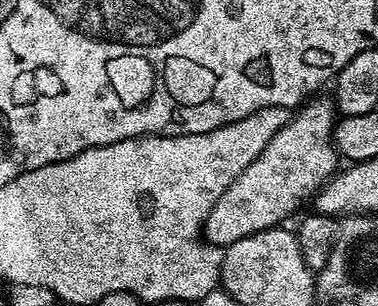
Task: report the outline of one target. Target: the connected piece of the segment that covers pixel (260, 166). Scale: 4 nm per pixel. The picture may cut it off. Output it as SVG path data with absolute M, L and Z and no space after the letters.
M320 98L307 100L288 123L270 137L270 145L242 169L234 185L218 197L204 222L202 238L205 243L223 249L234 245L234 241L242 241L242 237L281 226L287 215L294 214L307 199L309 202L314 193L337 174L338 156L332 141L332 128L338 112L331 98Z

